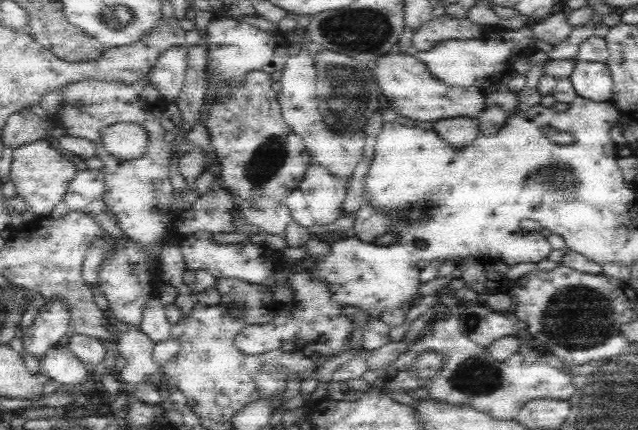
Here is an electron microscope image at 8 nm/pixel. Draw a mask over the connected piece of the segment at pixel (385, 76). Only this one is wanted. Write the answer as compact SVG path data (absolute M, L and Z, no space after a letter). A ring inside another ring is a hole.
M398 51L398 53L382 53L376 59L376 67L370 67L370 75L376 79L376 87L380 91L382 101L392 107L394 113L400 117L416 119L416 121L440 121L446 117L478 117L486 109L486 99L480 93L482 89L468 87L468 89L456 89L446 87L440 81L432 77L432 73L426 69L426 65L410 53Z

